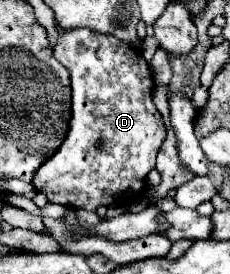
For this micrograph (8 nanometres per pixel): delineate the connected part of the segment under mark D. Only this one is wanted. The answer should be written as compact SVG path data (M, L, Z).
M88 28L60 32L54 56L70 70L72 76L70 132L58 152L36 170L32 186L38 192L44 192L52 204L82 208L88 212L96 212L98 206L124 206L146 190L146 176L154 170L156 154L166 138L166 126L152 102L152 70L138 48L130 48L130 44L118 40L116 36L90 32Z

